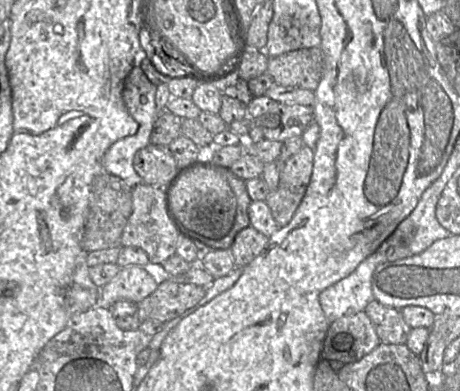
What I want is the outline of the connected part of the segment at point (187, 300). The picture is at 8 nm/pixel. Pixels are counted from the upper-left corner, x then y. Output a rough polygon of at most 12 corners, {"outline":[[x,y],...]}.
{"outline":[[170,277],[137,303],[142,321],[166,323],[207,289]]}

